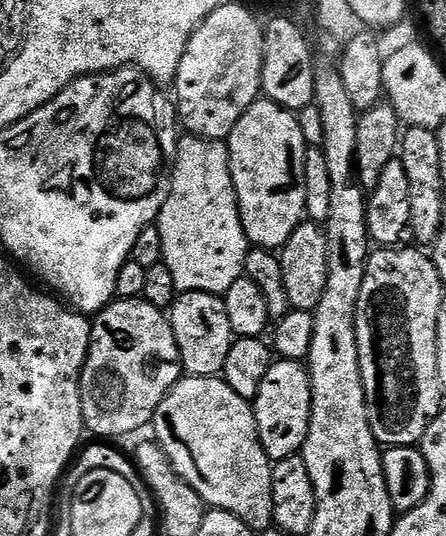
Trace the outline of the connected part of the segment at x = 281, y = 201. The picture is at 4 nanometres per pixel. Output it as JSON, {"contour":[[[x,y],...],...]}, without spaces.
{"contour":[[[260,98],[242,114],[226,143],[240,221],[249,245],[283,249],[290,234],[306,220],[304,156],[309,147],[302,138],[299,119],[274,101]]]}

